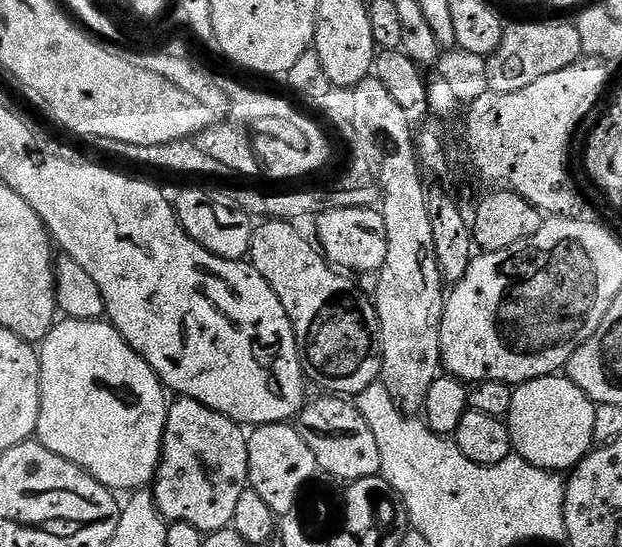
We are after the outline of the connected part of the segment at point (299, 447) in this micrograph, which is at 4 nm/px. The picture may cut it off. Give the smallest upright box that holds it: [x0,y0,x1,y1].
[247,423,317,515]

